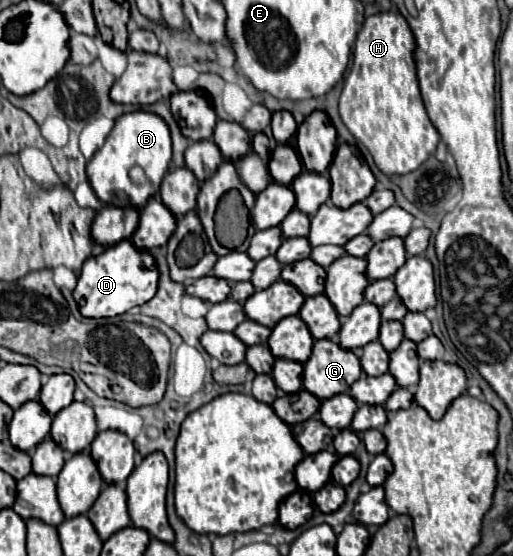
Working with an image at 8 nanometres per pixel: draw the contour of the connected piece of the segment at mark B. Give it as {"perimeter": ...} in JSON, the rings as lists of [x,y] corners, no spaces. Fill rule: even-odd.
{"perimeter":[[[136,110],[116,118],[116,124],[108,134],[104,146],[86,164],[86,172],[96,196],[104,204],[112,204],[120,208],[130,208],[130,206],[140,208],[146,204],[148,198],[158,196],[158,188],[168,170],[170,160],[172,160],[172,142],[170,142],[168,124],[152,112]],[[134,164],[140,164],[146,172],[144,186],[134,186],[128,178],[128,170]]]}

